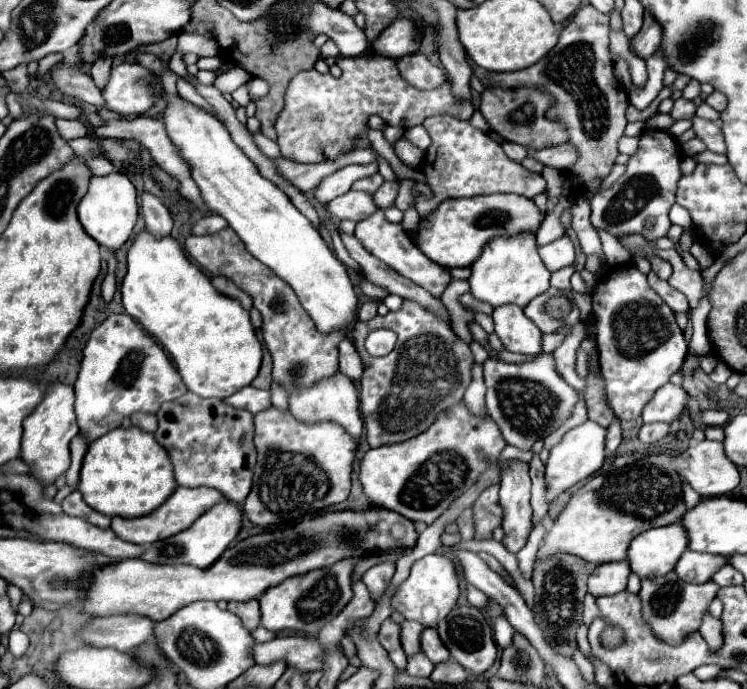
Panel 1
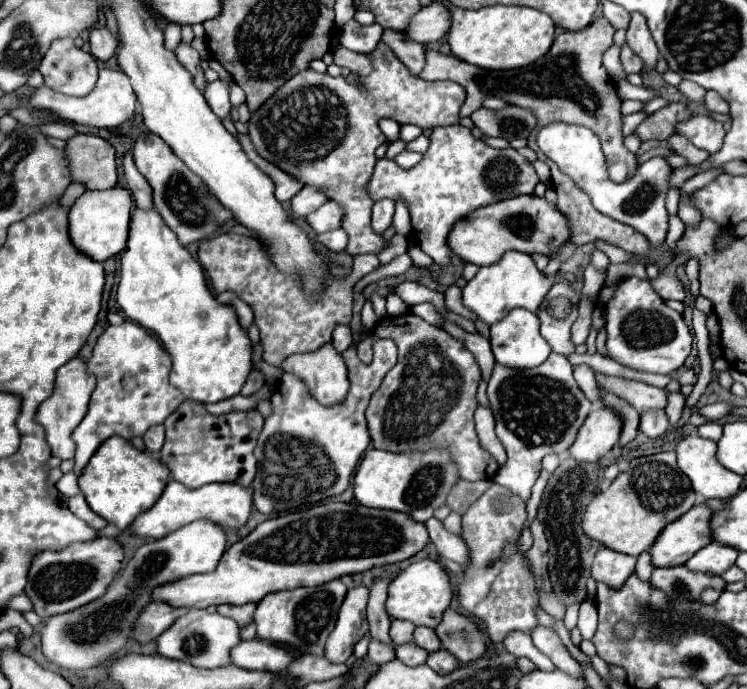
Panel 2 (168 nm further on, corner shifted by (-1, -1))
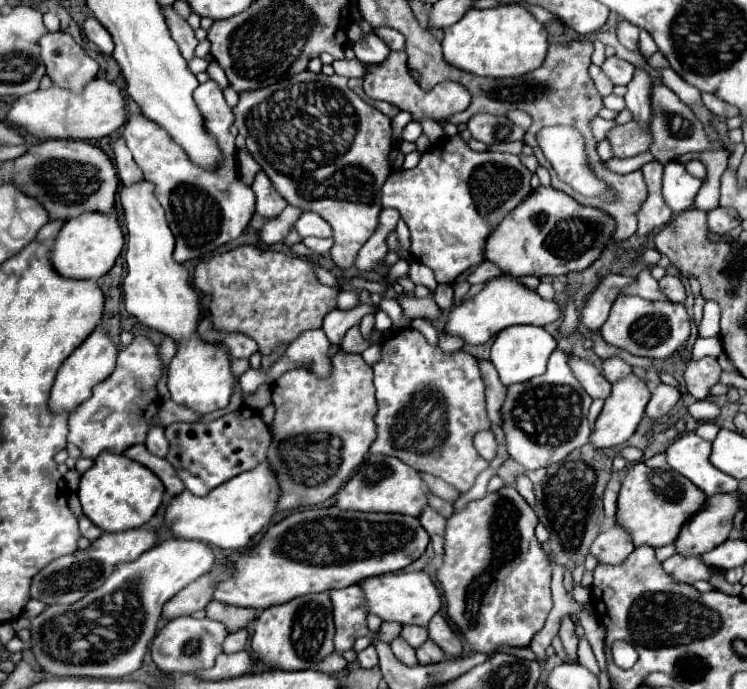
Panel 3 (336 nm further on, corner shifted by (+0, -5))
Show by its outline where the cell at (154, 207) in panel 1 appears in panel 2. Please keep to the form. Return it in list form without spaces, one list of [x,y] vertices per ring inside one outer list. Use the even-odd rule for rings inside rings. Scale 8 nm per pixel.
[[[126,154],[126,158],[124,158],[124,176],[126,176],[126,180],[128,180],[128,188],[130,188],[130,192],[132,192],[132,198],[134,198],[136,206],[142,208],[142,210],[154,208],[152,188],[150,188],[150,184],[146,182],[146,178],[136,170],[134,160],[132,160],[130,154]]]

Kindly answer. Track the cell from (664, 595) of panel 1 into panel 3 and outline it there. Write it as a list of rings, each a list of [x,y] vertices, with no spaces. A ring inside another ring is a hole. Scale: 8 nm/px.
[[[673,554],[663,562],[665,572],[675,576],[675,580],[685,584],[695,584],[697,580],[709,580],[711,570],[697,556],[681,556]]]

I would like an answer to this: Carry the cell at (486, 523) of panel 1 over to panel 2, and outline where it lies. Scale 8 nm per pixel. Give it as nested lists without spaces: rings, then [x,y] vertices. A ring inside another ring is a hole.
[[[492,484],[462,516],[462,538],[470,548],[472,564],[460,578],[458,598],[468,612],[486,624],[486,632],[492,642],[502,642],[512,630],[528,634],[538,624],[534,616],[534,608],[538,606],[536,586],[528,570],[528,560],[524,556],[518,558],[516,552],[516,542],[524,522],[524,504],[500,484]]]

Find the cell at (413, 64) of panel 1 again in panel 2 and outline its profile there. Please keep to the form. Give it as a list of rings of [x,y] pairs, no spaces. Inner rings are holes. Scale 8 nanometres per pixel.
[[[384,30],[382,40],[390,44],[394,54],[404,62],[404,66],[410,70],[412,76],[420,76],[424,64],[426,64],[426,48],[422,44],[406,42],[402,32],[396,30]]]

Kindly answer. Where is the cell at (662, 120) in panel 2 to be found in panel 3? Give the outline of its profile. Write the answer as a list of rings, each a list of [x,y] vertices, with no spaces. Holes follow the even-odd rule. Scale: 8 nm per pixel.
[[[627,122],[623,126],[615,126],[609,134],[607,140],[611,144],[613,156],[615,158],[629,158],[635,154],[641,154],[649,150],[653,138],[649,130],[643,130],[637,122]]]

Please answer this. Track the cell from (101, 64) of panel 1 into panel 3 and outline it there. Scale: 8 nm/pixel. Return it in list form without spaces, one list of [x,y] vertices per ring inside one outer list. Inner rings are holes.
[[[89,16],[85,22],[83,22],[83,32],[87,36],[87,40],[95,42],[103,54],[111,54],[113,52],[113,40],[109,36],[109,32],[93,18]]]

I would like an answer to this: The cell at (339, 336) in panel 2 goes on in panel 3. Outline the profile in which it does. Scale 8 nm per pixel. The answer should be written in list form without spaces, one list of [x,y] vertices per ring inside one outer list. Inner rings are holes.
[[[359,304],[359,306],[351,308],[351,310],[339,310],[339,308],[335,308],[333,312],[329,312],[325,316],[325,320],[323,320],[323,332],[327,334],[331,344],[341,344],[341,338],[345,336],[345,332],[349,328],[357,326],[361,322],[361,318],[365,314],[369,314],[369,312],[373,312],[373,308],[367,306],[367,304]]]

